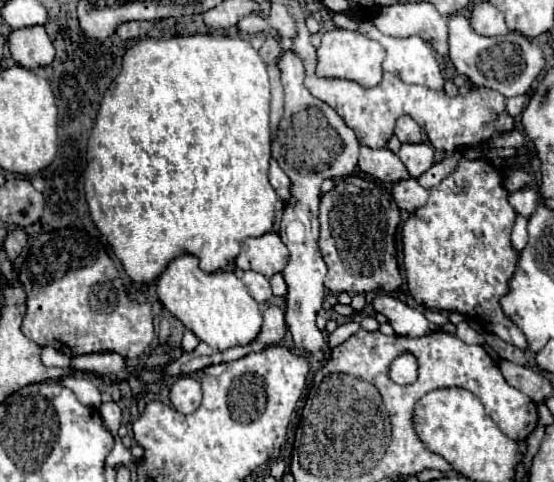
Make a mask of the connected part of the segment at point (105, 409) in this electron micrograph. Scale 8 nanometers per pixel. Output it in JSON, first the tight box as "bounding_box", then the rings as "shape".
{"bounding_box":[99,402,121,434],"shape":[[[107,402],[107,404],[101,404],[99,412],[103,418],[103,424],[115,434],[121,426],[121,408],[115,402]]]}

